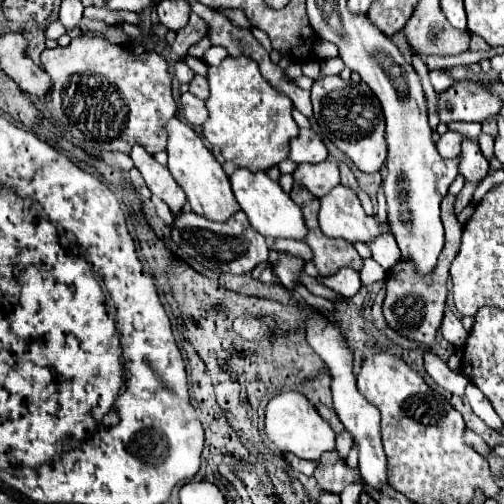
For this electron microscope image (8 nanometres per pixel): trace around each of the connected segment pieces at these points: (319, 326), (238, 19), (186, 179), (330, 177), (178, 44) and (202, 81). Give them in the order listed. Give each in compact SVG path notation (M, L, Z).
M309 319L307 321L307 341L313 347L313 351L325 361L325 365L333 377L333 383L331 383L333 407L335 407L341 423L345 425L345 429L353 435L353 443L359 449L361 477L369 487L381 491L385 485L389 485L389 475L387 475L387 459L385 459L381 435L379 435L379 411L377 411L377 407L367 403L361 397L361 393L357 391L355 375L353 375L353 355L347 349L339 329L325 319Z
M223 9L223 13L231 19L233 25L239 25L239 27L245 27L245 29L251 29L251 23L249 23L249 17L245 15L245 11L237 11L237 9Z
M173 117L165 123L165 131L169 135L169 141L167 141L169 163L167 163L167 167L173 175L173 179L177 181L177 185L183 187L191 209L211 221L229 219L235 211L239 211L241 207L237 207L237 199L233 199L233 191L229 187L227 175L223 173L221 165L215 161L211 151L203 145L201 137L187 123L183 123L177 117Z
M321 161L315 165L301 163L301 165L297 165L293 179L319 199L319 197L327 195L339 183L337 161Z
M191 11L189 23L187 23L181 31L177 31L175 41L171 43L171 51L173 51L177 57L185 57L185 55L187 55L187 49L189 49L191 45L195 45L197 41L201 41L205 35L207 35L207 25L205 25L205 21Z
M195 75L193 81L189 83L189 91L191 91L195 97L199 97L199 99L207 99L207 95L209 95L207 79L201 77L201 75Z

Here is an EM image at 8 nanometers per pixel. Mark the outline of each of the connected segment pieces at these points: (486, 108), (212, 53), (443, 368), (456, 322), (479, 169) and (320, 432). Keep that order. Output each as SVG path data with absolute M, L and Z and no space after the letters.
M471 81L453 83L445 93L437 95L437 113L439 113L441 123L445 123L445 125L451 121L483 121L483 119L495 115L499 109L501 109L501 99Z
M211 47L205 55L203 55L203 61L207 65L219 65L223 59L227 57L227 51L223 47Z
M427 351L425 353L425 369L427 369L427 373L433 377L433 381L439 385L439 387L443 387L445 391L449 391L449 393L453 393L453 395L465 395L465 387L467 387L467 379L463 377L463 375L459 375L459 373L455 373L455 371L451 371L449 367L447 367L447 363L445 361L441 361L435 353L431 353L431 351Z
M447 311L445 313L445 317L443 317L443 325L441 325L441 335L451 343L451 345L455 345L457 341L463 341L463 339L467 339L467 331L465 331L465 327L463 327L463 323L461 323L461 319L457 319L451 311Z
M463 139L461 143L461 163L459 163L459 175L465 177L465 181L479 183L489 171L489 161L483 157L479 143L473 139Z
M297 391L279 393L267 403L267 409L265 409L265 435L267 435L267 441L269 441L271 449L279 455L293 453L299 459L319 461L319 457L325 451L335 449L335 433L331 431L327 421L323 421L319 417L317 409L309 403L309 399L305 399L305 395L301 395Z

